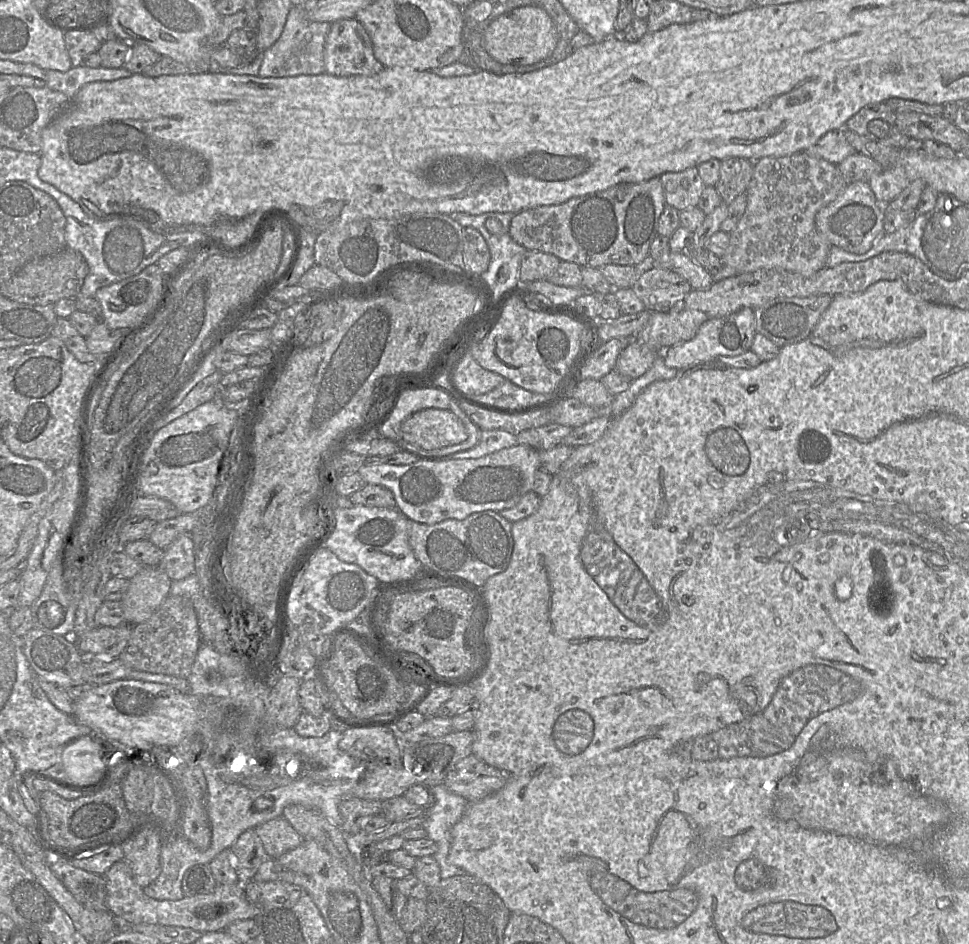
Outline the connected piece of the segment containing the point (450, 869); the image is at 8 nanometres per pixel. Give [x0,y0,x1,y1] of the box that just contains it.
[422,783,468,879]

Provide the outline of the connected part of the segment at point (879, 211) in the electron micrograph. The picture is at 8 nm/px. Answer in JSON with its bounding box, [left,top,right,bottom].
[815,181,884,254]

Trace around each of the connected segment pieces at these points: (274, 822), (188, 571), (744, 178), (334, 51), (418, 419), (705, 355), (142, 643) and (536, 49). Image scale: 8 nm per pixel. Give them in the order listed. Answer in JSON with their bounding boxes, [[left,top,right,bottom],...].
[[255,818,303,858],[158,532,195,581],[714,158,754,206],[324,18,384,76],[400,408,467,451],[664,308,755,370],[118,595,200,678],[477,5,558,65]]

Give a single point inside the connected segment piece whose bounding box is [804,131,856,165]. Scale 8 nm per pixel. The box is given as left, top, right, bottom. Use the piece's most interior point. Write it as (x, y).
(833, 147)

